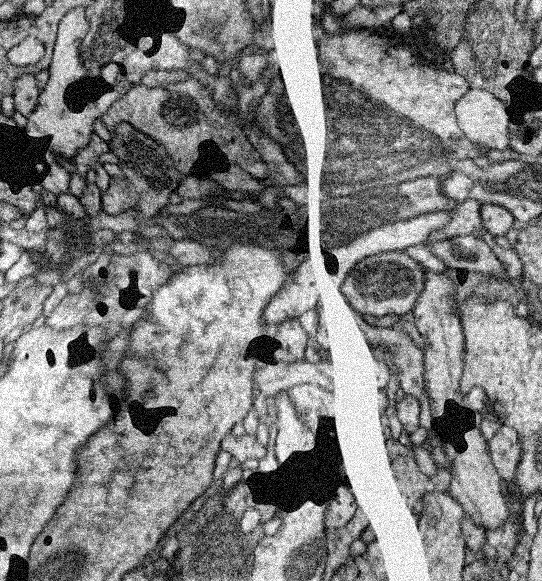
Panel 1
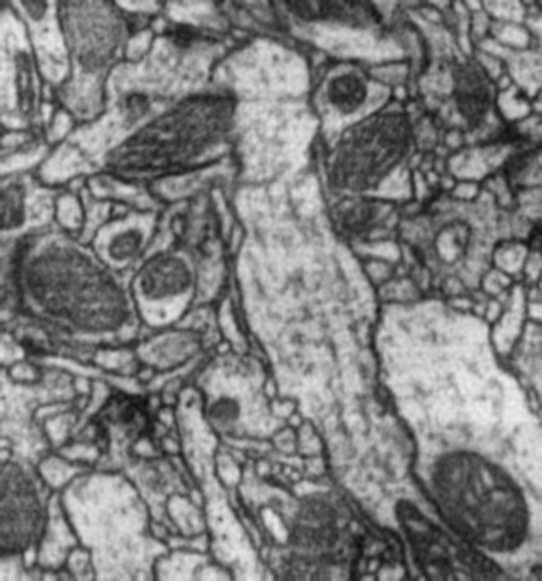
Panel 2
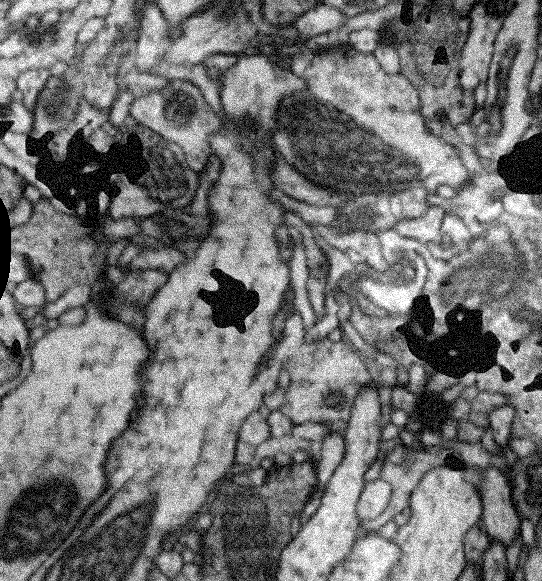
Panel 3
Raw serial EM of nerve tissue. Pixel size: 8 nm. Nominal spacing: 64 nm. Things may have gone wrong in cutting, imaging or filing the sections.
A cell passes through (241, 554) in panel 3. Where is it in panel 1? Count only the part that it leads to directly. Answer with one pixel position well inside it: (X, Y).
(216, 558)

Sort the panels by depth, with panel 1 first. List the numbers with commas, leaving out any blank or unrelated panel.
1, 3, 2

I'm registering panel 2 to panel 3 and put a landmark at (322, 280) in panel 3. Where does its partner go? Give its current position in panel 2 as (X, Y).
(203, 268)

